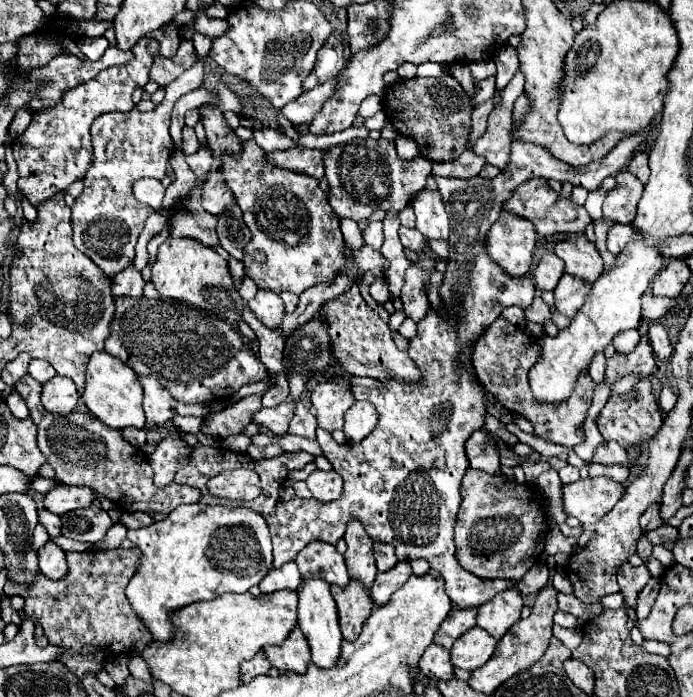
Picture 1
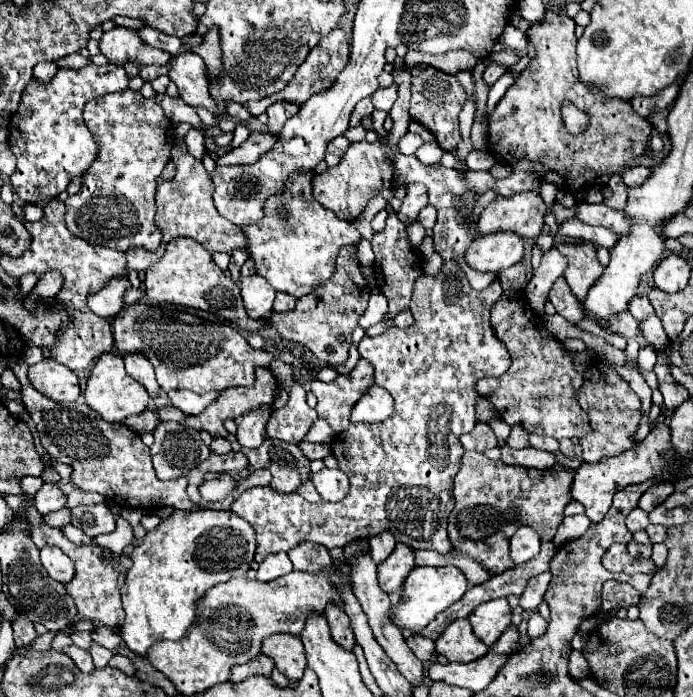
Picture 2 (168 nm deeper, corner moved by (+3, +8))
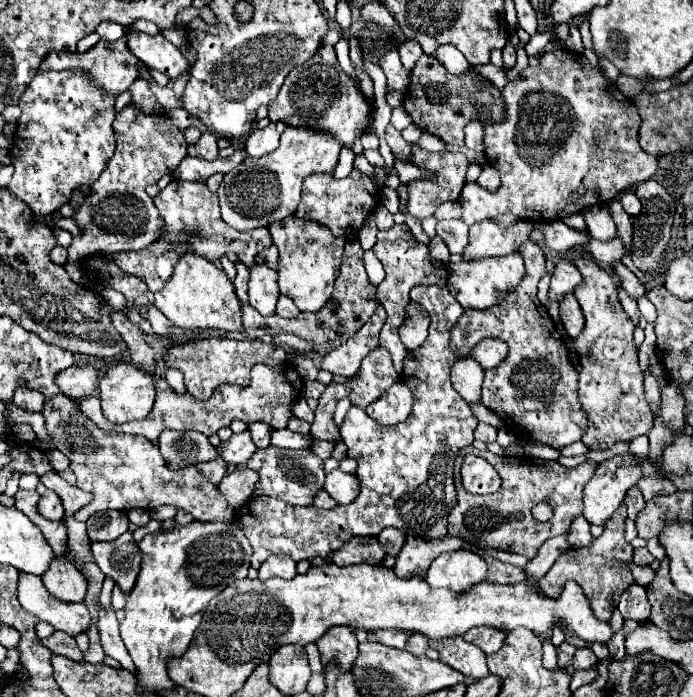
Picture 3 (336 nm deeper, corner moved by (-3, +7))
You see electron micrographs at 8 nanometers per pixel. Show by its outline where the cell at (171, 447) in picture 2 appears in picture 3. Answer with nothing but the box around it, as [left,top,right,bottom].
[159,430,217,470]

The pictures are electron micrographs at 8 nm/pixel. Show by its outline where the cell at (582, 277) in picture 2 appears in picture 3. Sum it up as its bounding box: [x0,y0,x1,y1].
[573,256,653,450]

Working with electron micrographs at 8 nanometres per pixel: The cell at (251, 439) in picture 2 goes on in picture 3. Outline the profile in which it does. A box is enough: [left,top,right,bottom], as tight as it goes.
[221,430,257,464]

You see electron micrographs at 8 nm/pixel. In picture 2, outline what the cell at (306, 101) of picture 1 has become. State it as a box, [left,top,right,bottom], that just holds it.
[267,103,299,135]

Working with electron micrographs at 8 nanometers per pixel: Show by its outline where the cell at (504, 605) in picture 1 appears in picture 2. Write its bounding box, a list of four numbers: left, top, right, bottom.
[467,597,511,647]

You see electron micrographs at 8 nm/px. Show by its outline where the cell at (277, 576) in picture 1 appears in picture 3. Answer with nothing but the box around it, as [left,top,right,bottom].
[259,554,297,582]

